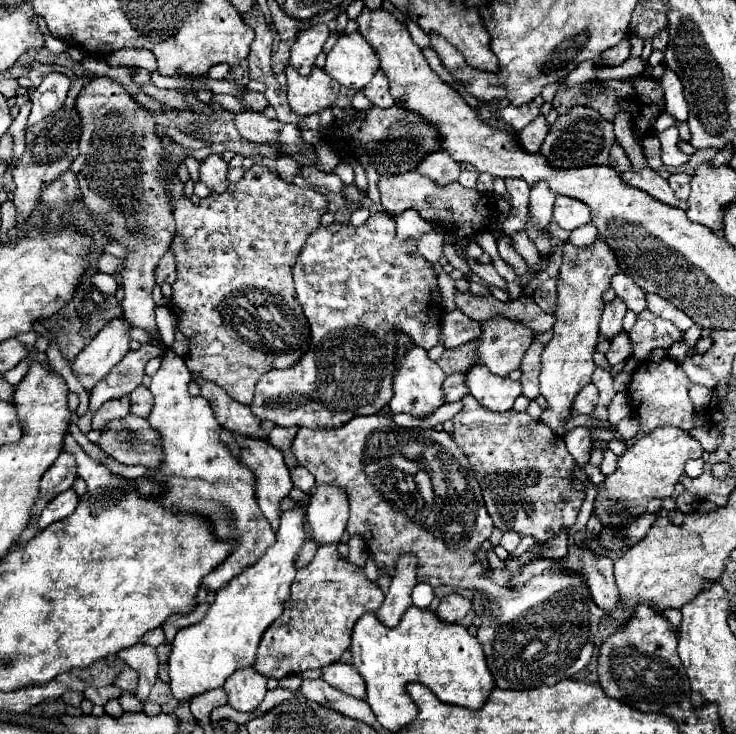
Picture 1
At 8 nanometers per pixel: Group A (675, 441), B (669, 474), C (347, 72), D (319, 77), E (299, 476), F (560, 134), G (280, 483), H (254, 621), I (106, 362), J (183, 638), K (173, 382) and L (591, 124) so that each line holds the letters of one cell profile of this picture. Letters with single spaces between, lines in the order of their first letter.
A B
C
D
E
F L
G
H J
I
K

